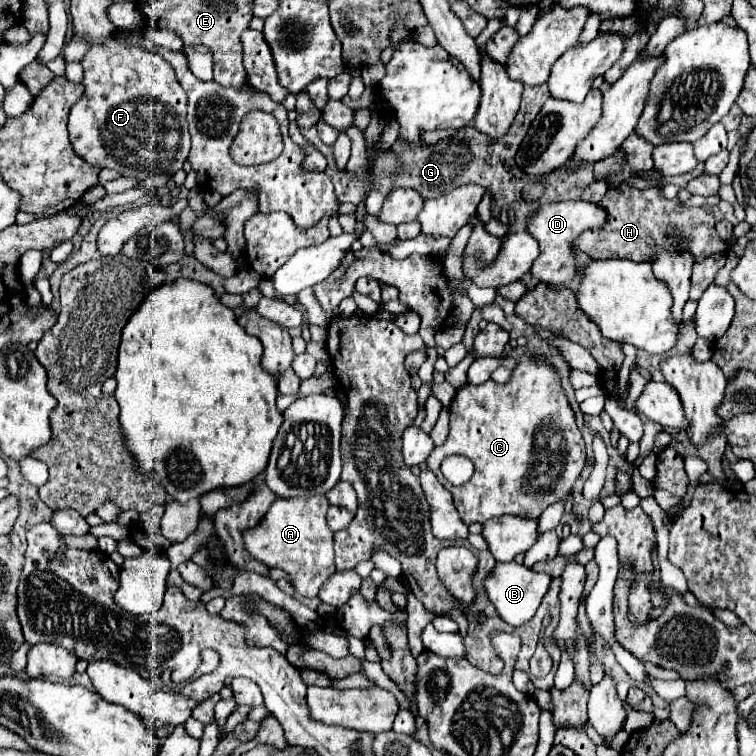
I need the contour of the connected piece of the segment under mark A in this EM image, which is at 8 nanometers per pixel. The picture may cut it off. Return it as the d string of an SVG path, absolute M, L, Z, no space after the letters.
M326 496L310 498L276 498L262 522L254 530L246 530L246 550L268 568L280 568L292 576L296 592L306 598L316 598L324 580L336 572L334 568L334 540L326 524L328 500Z

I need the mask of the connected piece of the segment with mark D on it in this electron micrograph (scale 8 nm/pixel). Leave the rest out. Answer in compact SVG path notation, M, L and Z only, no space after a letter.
M570 200L570 202L552 202L544 204L538 210L534 210L528 218L526 230L530 236L534 236L540 244L540 258L530 268L530 274L544 284L560 286L576 276L576 258L572 242L576 236L580 236L588 228L600 228L606 224L606 212L592 202L584 200Z

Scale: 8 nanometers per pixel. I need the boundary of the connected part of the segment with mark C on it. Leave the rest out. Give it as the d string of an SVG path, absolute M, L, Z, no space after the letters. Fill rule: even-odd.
M528 354L518 362L512 380L508 384L496 384L492 380L480 386L466 384L456 392L448 412L450 412L450 436L444 442L444 446L432 450L432 454L426 458L426 466L438 476L440 484L452 494L454 506L462 522L468 526L476 522L484 523L488 518L502 514L536 520L550 504L570 494L576 478L584 468L586 462L584 440L576 426L574 412L570 410L570 404L562 394L558 374L552 366L544 364L542 360L534 360ZM450 454L466 456L468 460L474 462L474 474L470 482L462 486L454 486L442 476L440 462Z

